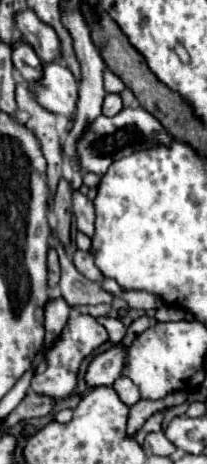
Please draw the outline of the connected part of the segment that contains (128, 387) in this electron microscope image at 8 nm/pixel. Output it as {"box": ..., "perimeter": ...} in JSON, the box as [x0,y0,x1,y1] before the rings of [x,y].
{"box":[114,376,140,406],"perimeter":[[[120,376],[114,382],[114,390],[120,396],[120,400],[124,404],[128,404],[128,406],[132,406],[132,404],[136,404],[140,400],[140,390],[138,390],[138,386],[134,386],[134,382],[128,376]]]}

